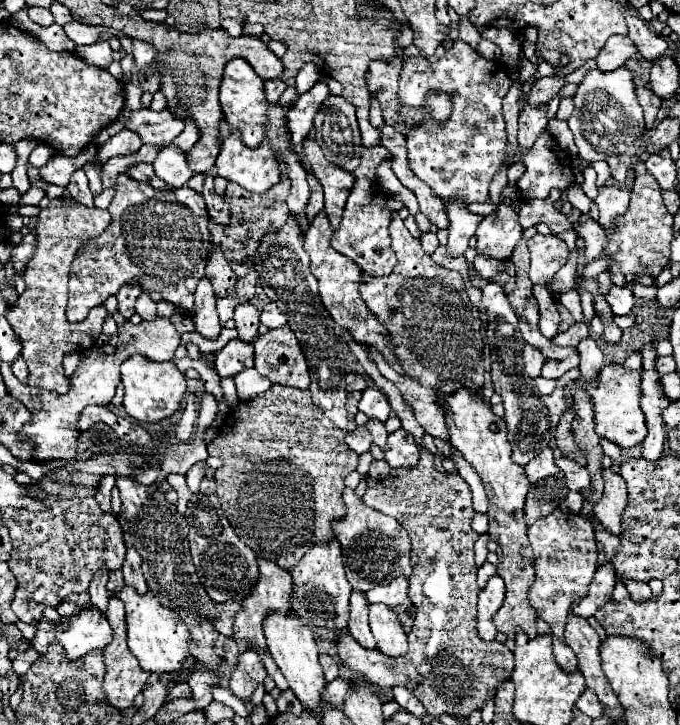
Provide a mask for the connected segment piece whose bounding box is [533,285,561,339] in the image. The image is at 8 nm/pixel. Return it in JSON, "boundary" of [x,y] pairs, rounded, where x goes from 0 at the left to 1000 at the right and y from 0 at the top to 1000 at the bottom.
{"boundary":[[[787,393],[784,396],[784,407],[793,418],[793,429],[796,429],[796,440],[793,440],[793,457],[810,468],[819,462],[819,454],[822,454],[822,446],[825,446],[825,434],[819,429],[819,421],[816,421],[816,412],[807,407],[804,396],[801,393]]]}

